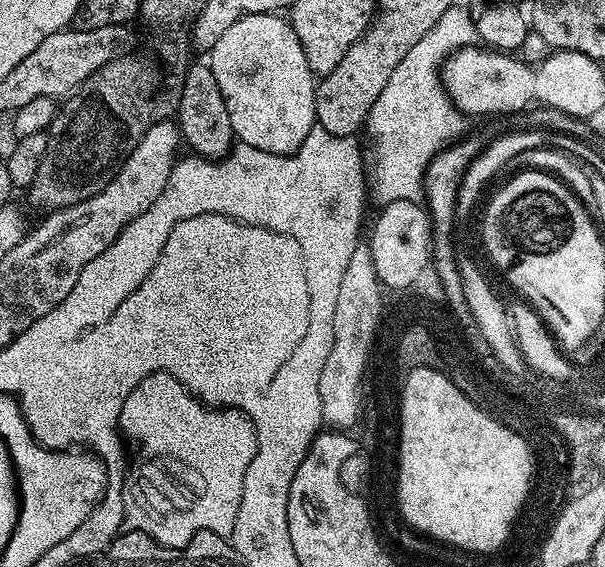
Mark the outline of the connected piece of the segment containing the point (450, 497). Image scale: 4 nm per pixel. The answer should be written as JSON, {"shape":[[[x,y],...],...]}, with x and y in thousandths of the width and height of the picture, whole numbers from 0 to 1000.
{"shape":[[[684,651],[669,672],[666,691],[658,702],[664,725],[664,877],[658,882],[660,903],[676,910],[674,924],[688,924],[693,937],[711,937],[724,951],[755,954],[760,965],[818,965],[820,954],[833,947],[833,933],[846,921],[850,901],[860,891],[860,792],[850,788],[848,767],[836,753],[821,746],[817,735],[800,728],[772,697],[727,651]]]}

